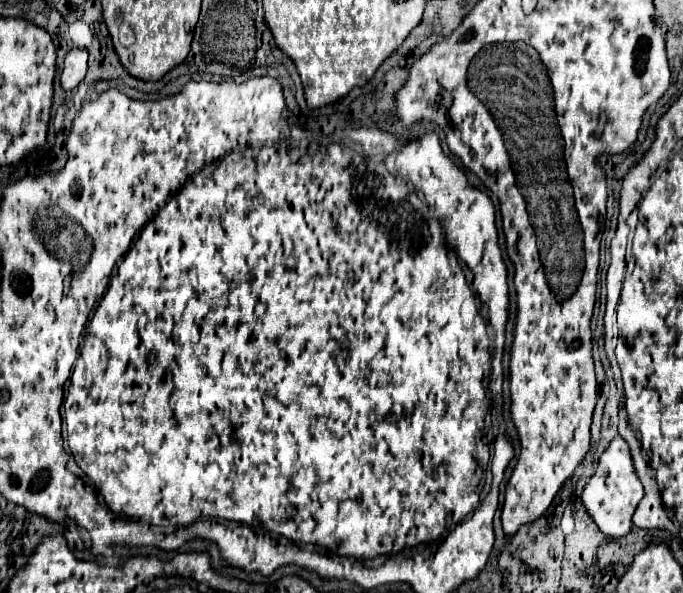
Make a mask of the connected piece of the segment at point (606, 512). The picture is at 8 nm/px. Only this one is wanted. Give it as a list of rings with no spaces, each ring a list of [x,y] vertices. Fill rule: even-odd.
[[[616,436],[604,454],[600,456],[598,468],[594,476],[588,480],[588,484],[582,490],[582,504],[586,512],[592,516],[592,520],[598,524],[598,528],[610,536],[610,538],[622,538],[624,534],[630,532],[630,522],[632,514],[642,498],[642,482],[634,470],[632,458],[630,458],[630,448],[628,442],[622,436]]]

